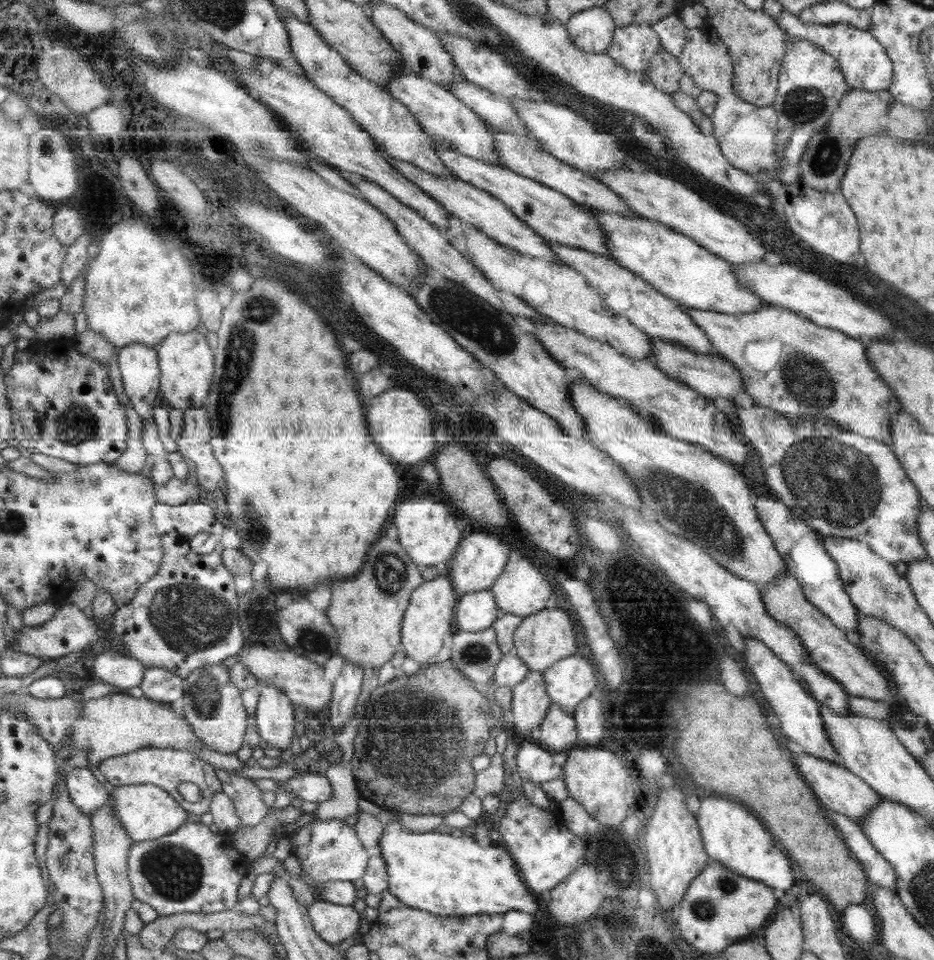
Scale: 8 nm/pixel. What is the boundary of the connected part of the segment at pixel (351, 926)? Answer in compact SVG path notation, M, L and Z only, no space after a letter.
M317 898L308 910L316 934L328 943L339 944L359 933L361 912L355 910L353 905L338 905Z

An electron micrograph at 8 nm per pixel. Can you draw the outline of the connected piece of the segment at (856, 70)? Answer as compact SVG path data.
M784 11L774 19L786 38L797 37L829 53L837 62L847 86L866 91L887 91L891 84L891 61L885 49L869 30L861 30L844 23L810 24L801 22L796 15Z

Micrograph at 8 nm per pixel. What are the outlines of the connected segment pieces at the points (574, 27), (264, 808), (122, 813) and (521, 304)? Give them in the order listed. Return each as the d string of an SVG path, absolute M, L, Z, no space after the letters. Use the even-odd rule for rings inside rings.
M603 7L583 10L566 24L573 42L589 53L607 53L612 45L617 23Z
M216 769L222 783L223 793L236 803L237 813L241 817L241 827L261 824L261 820L270 813L270 807L263 800L263 790L253 782L253 778L239 776L228 769Z
M129 785L116 788L111 799L113 813L121 819L134 841L150 841L179 830L187 820L189 811L181 806L167 790L155 785Z
M361 177L359 184L351 184L357 188L367 202L375 205L377 209L383 211L389 218L393 219L397 229L400 231L401 237L412 246L423 257L423 261L427 263L427 267L431 268L436 274L443 274L445 277L460 283L461 286L472 291L473 294L484 298L489 304L497 307L497 310L504 311L512 316L519 316L525 319L547 320L548 318L539 313L535 308L529 306L520 295L504 291L500 287L493 285L493 282L487 278L484 271L480 269L471 259L467 258L465 253L461 252L453 243L449 242L447 234L439 231L436 226L420 213L413 210L412 206L401 202L395 195L389 194L387 190L383 190L381 186L370 182L368 179Z

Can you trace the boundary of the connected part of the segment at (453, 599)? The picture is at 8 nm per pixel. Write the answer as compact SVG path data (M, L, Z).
M448 573L439 578L428 578L419 588L416 588L403 621L401 651L421 666L431 663L441 652L443 636L451 632L459 601L456 587L453 586L452 578Z

